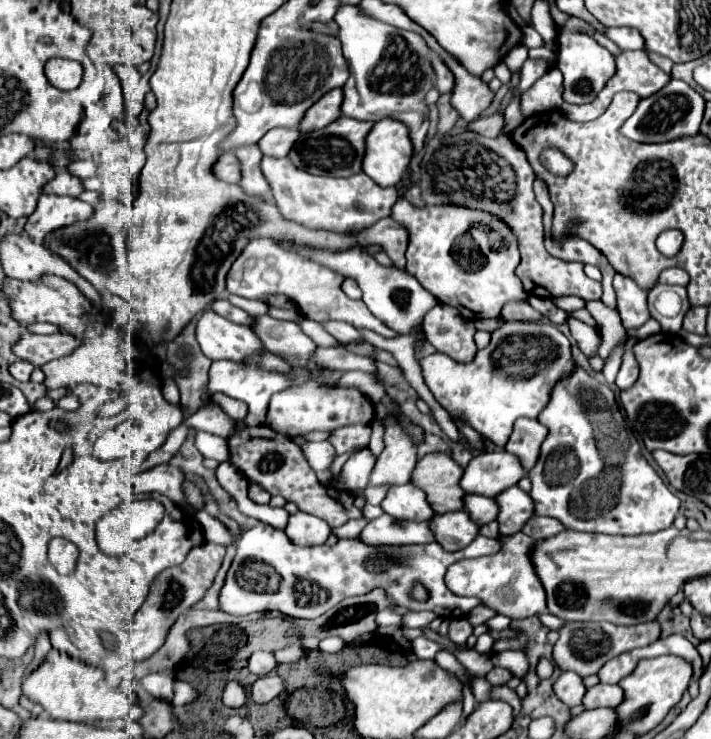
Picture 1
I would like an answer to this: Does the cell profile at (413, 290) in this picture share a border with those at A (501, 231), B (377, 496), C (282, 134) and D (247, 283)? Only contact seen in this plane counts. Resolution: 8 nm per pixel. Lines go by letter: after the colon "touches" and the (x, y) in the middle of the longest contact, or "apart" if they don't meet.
A: touches (422, 285)
B: apart
C: apart
D: touches (318, 262)

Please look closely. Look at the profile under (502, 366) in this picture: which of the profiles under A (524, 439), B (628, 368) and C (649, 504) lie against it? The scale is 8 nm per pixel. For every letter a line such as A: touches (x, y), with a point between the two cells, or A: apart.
A: touches (513, 424)
B: apart
C: touches (553, 388)

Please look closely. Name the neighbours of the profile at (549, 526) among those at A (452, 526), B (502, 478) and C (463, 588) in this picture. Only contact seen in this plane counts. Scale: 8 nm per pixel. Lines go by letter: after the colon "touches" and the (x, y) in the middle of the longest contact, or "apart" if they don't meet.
A: apart
B: apart
C: touches (529, 535)

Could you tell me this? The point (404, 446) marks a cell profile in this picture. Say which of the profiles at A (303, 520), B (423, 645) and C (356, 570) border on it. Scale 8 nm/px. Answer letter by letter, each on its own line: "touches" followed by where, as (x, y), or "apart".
A: apart
B: apart
C: apart

